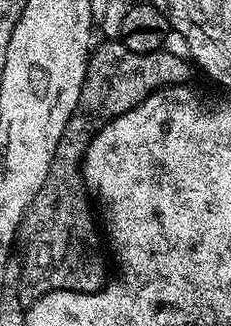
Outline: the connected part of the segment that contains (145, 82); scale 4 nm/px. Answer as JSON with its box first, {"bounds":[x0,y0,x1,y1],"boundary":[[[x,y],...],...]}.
{"bounds":[16,40,192,304],"boundary":[[[114,40],[114,42],[102,42],[93,47],[90,55],[90,61],[86,64],[86,79],[82,85],[82,91],[80,92],[80,100],[76,104],[73,116],[68,120],[68,124],[64,124],[64,132],[60,136],[60,144],[56,144],[56,152],[52,156],[52,164],[50,165],[50,171],[48,176],[44,180],[44,184],[40,188],[40,192],[36,192],[36,196],[31,200],[30,206],[24,212],[22,222],[18,225],[18,233],[16,235],[17,249],[22,249],[22,278],[20,274],[20,285],[17,287],[16,293],[18,299],[23,304],[29,304],[35,302],[40,296],[44,296],[48,292],[53,290],[71,290],[72,292],[80,292],[81,294],[95,294],[98,290],[101,290],[108,281],[108,275],[106,275],[106,262],[102,259],[102,250],[98,246],[94,246],[94,218],[90,215],[90,206],[92,207],[92,199],[87,191],[86,184],[82,180],[82,161],[86,155],[86,149],[90,141],[95,138],[98,131],[104,129],[108,123],[110,123],[116,116],[120,116],[124,112],[128,112],[132,108],[136,108],[136,104],[140,104],[150,94],[154,94],[157,90],[161,90],[163,86],[180,86],[191,81],[190,70],[192,66],[185,57],[181,58],[178,54],[173,54],[170,48],[163,48],[160,50],[153,50],[152,52],[132,52],[132,48],[125,46],[122,41]]]}

